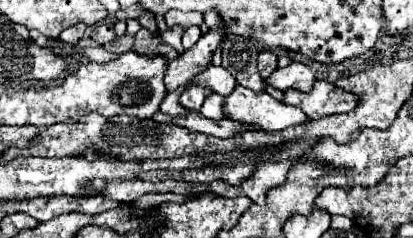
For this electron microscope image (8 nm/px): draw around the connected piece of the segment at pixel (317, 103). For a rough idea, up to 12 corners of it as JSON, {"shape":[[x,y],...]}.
{"shape":[[327,81],[311,91],[287,89],[283,103],[309,119],[349,113],[359,97]]}

